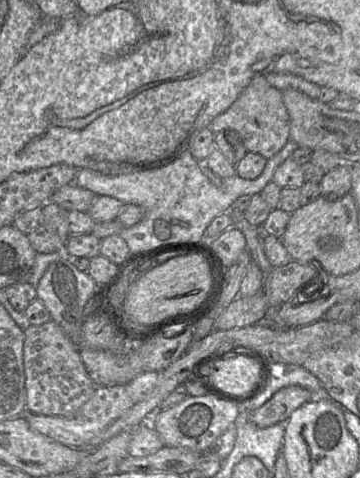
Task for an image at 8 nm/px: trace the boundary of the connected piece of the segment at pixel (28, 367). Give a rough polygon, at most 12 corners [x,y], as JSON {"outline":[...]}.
{"outline":[[53,320],[24,331],[26,410],[70,416],[93,395]]}

